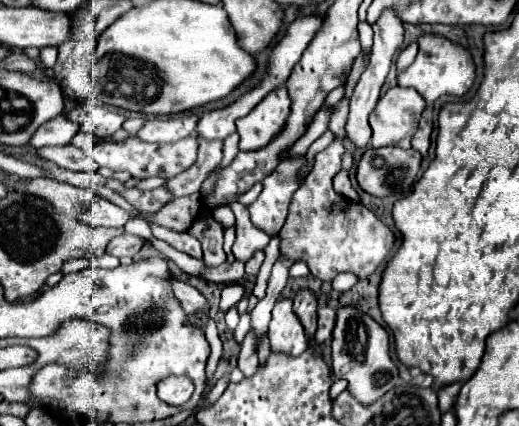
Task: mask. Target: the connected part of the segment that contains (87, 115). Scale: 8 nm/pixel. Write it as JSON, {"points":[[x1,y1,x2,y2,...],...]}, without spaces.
{"points":[[88,100,88,102,76,106,74,110,70,110,66,114,66,118,80,124,80,128,84,132,88,132,92,136,98,136,98,138,112,136,126,122,124,114,114,112,114,110,106,110,104,104,98,104,94,100]]}

